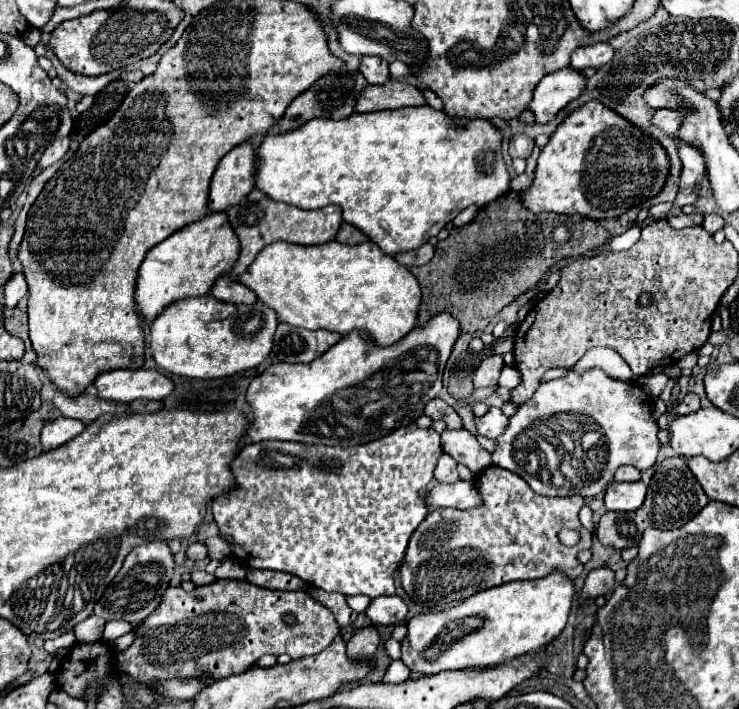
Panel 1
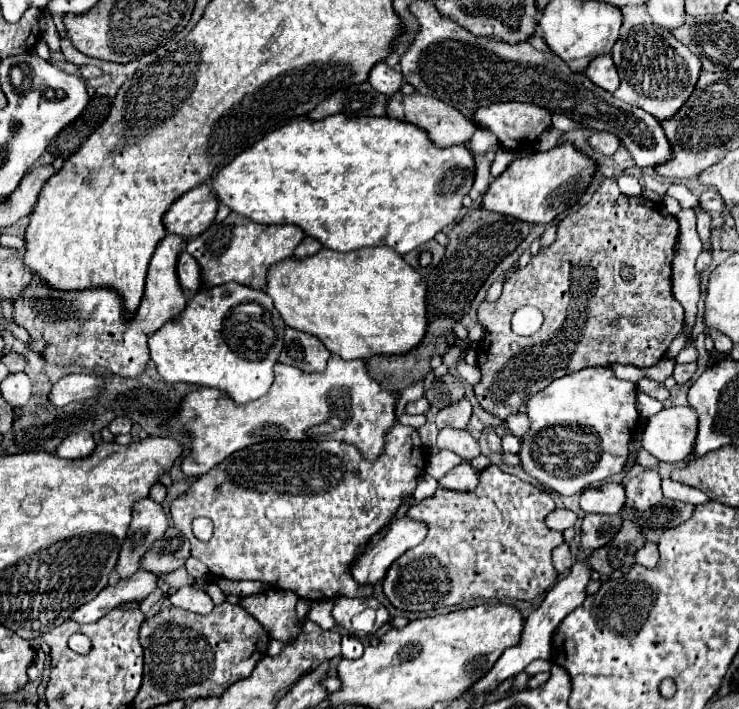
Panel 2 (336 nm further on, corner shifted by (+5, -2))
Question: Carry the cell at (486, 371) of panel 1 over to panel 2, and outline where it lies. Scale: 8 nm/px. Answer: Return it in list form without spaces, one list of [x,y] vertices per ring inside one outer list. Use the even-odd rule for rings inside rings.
[[[463,398],[459,404],[451,404],[447,408],[443,408],[437,418],[435,418],[435,424],[437,428],[445,428],[445,426],[451,426],[451,428],[465,428],[467,422],[471,418],[471,404]]]

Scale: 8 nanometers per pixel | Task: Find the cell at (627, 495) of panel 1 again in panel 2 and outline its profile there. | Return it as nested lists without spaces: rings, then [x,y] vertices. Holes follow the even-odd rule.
[[[601,484],[587,488],[579,502],[583,512],[595,514],[619,514],[625,506],[625,490],[621,484]]]

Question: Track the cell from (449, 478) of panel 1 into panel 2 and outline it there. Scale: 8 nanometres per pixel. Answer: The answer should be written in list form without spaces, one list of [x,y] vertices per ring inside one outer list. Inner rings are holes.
[[[469,462],[457,464],[451,472],[447,472],[439,480],[443,488],[457,490],[457,492],[471,492],[477,488],[477,482],[479,482],[479,470],[475,470]]]

